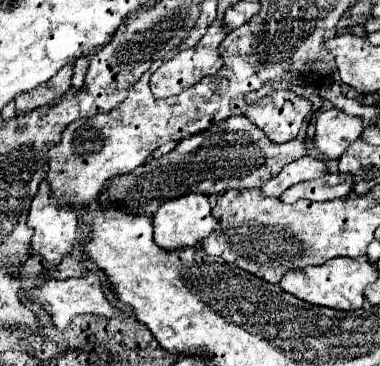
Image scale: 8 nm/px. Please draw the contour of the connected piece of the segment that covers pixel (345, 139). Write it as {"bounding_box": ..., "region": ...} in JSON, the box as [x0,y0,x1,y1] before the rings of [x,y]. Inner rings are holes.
{"bounding_box":[314,108,364,160],"region":[[[338,108],[318,114],[314,144],[326,160],[340,158],[364,130],[360,116],[350,116]]]}

